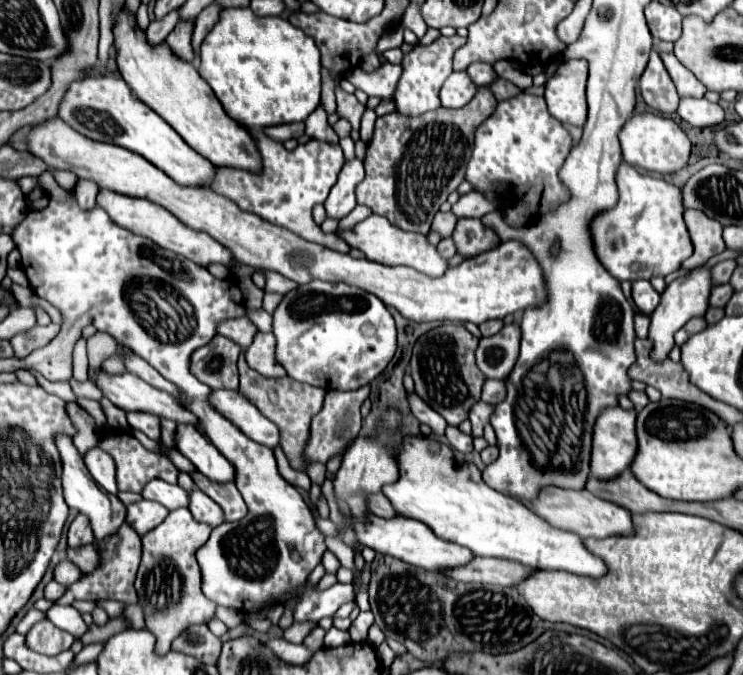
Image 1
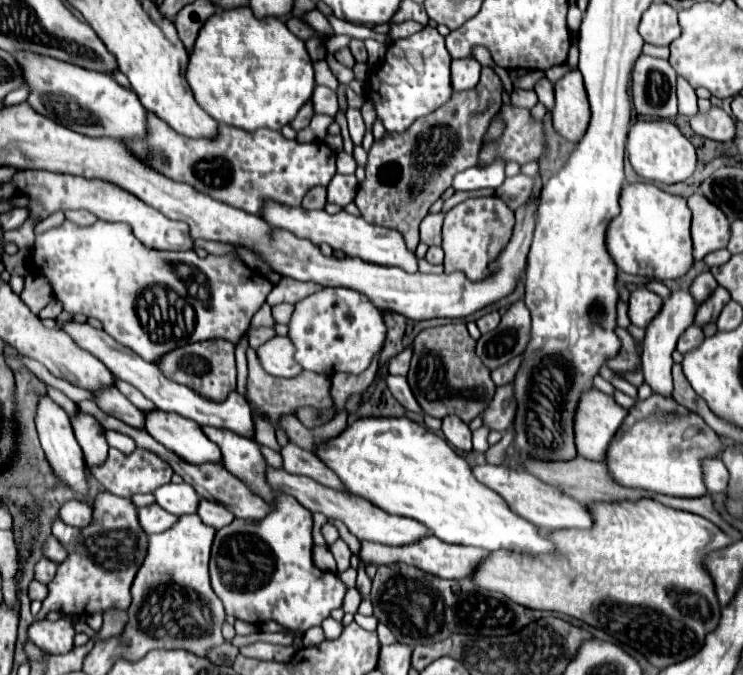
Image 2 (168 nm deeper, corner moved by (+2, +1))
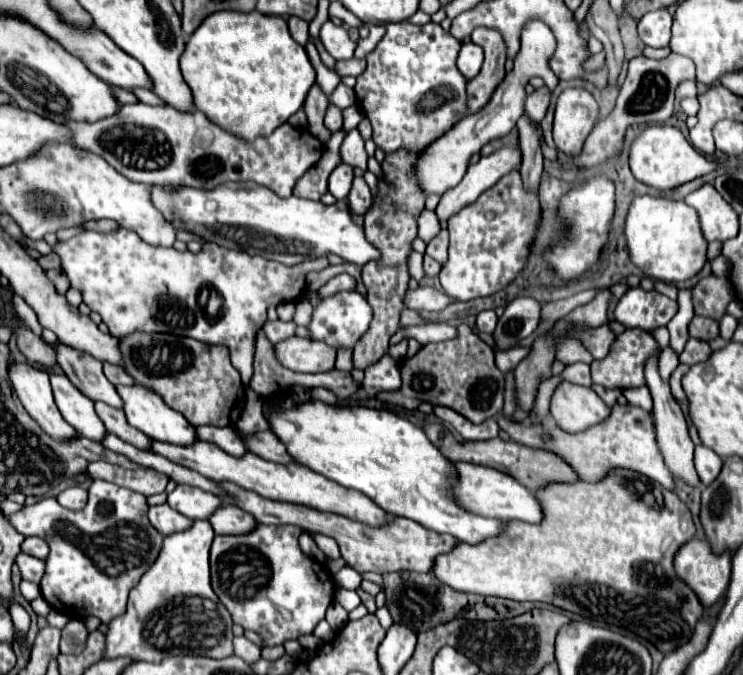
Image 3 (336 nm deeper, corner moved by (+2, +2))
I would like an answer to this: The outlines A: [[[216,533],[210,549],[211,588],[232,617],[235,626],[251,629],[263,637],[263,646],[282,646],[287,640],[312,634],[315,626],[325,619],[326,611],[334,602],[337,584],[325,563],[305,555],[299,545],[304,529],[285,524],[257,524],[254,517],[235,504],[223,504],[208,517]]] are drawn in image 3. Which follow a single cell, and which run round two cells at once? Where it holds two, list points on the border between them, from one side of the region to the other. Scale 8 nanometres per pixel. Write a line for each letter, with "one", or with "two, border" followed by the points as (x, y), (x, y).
A: two, border (257, 525), (250, 531), (242, 534), (216, 535)

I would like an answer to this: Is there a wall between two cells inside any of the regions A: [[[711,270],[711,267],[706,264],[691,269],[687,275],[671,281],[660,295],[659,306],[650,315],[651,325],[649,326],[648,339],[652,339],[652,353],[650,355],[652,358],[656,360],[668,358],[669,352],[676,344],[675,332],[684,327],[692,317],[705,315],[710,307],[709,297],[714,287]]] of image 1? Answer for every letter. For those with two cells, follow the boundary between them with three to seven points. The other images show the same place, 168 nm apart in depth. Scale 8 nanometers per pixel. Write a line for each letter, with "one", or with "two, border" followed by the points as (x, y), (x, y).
A: one

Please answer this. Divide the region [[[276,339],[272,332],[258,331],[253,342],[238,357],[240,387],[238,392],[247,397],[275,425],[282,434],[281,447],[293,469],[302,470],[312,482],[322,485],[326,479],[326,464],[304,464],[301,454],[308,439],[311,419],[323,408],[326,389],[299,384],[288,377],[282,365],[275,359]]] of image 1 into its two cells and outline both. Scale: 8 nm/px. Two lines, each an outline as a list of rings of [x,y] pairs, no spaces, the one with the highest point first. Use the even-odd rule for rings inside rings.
[[[258,331],[253,342],[245,349],[247,365],[265,377],[280,378],[287,375],[275,359],[276,339],[272,332]]]
[[[243,351],[238,357],[238,373],[240,376],[238,392],[247,397],[247,400],[251,401],[267,419],[279,426],[282,434],[281,447],[291,467],[307,473],[312,482],[321,486],[326,479],[326,464],[304,464],[301,454],[308,439],[311,419],[323,408],[325,394],[328,390],[299,384],[288,375],[280,378],[265,377],[247,365]]]

